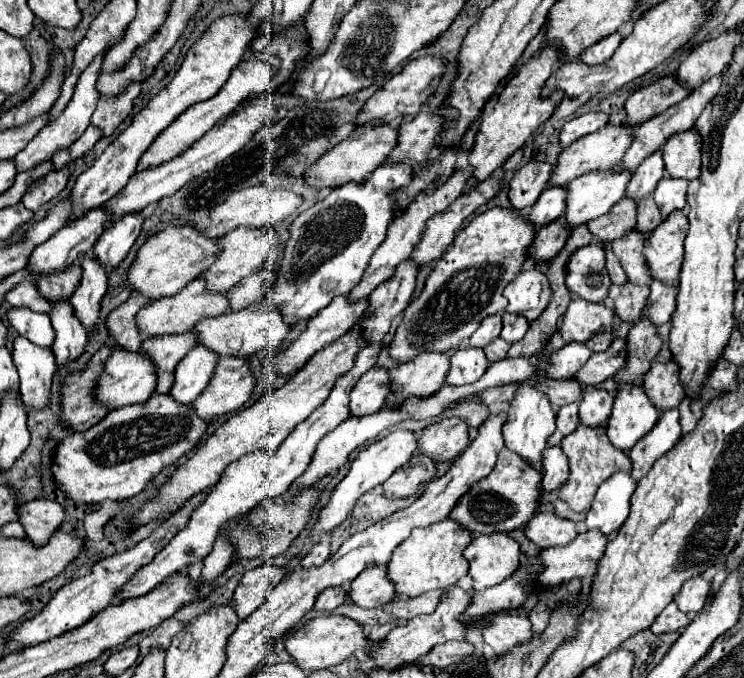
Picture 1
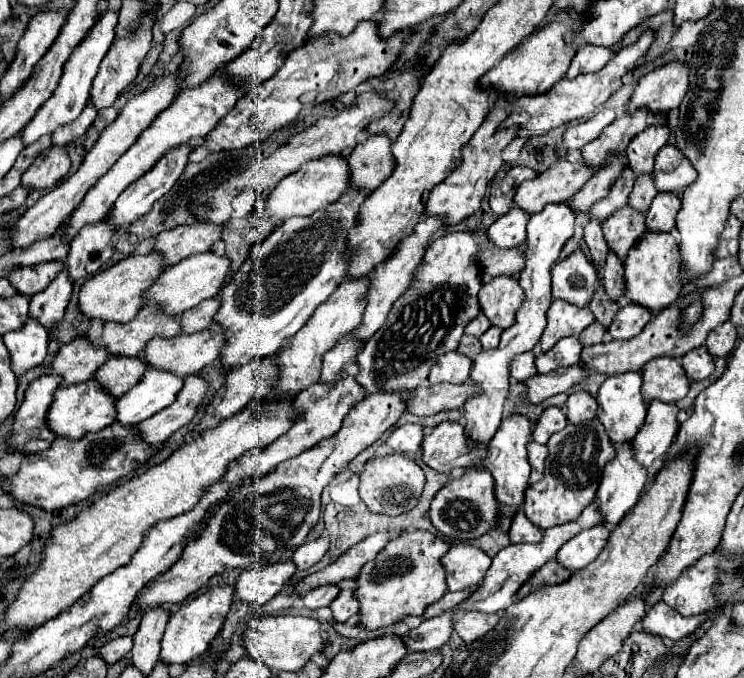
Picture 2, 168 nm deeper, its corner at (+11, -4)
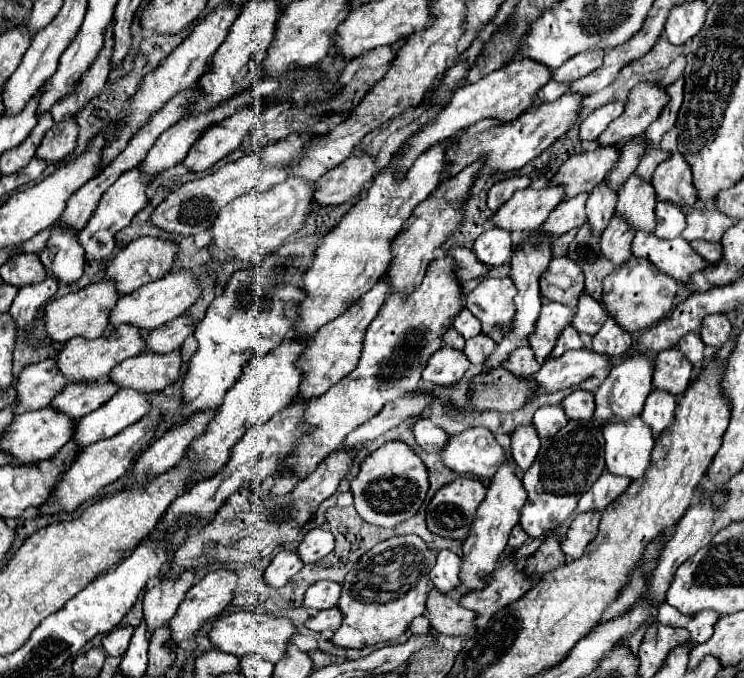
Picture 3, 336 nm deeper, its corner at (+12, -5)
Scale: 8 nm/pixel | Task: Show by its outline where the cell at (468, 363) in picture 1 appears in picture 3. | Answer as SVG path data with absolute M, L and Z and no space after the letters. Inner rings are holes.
M442 346L440 350L436 350L424 372L422 372L422 382L430 382L430 384L438 384L438 386L450 386L454 382L460 382L464 378L464 374L468 372L470 364L468 358L464 356L464 352L454 350L450 346Z

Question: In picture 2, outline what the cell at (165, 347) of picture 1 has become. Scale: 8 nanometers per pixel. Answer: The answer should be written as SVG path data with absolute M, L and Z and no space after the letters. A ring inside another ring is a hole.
M113 355L109 361L95 373L95 379L107 387L109 393L115 397L125 395L129 387L135 387L143 373L147 371L147 363L141 357L125 357L125 355Z

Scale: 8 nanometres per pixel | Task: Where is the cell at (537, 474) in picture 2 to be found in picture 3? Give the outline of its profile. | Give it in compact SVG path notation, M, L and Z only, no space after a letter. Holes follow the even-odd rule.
M518 426L512 434L510 434L510 452L514 462L522 468L528 470L540 450L540 438L536 434L536 428L532 426Z

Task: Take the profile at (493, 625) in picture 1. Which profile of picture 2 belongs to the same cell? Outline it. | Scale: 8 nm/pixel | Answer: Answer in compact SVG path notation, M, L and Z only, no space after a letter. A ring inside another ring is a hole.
M469 611L469 615L457 615L455 633L465 641L473 643L487 635L499 623L499 615L481 615L479 611Z

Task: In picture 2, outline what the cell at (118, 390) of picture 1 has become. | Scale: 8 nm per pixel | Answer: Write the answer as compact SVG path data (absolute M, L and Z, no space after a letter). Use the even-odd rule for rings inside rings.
M89 379L85 383L75 383L75 385L59 389L53 399L53 407L49 409L47 421L57 437L79 439L89 431L97 431L97 429L111 425L115 421L113 417L117 415L115 405L117 405L117 397L113 397L109 391L105 391L105 387L101 387L101 383L95 383L95 379Z

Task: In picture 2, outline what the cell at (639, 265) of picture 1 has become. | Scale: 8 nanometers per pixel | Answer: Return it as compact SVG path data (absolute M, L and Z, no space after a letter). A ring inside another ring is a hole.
M627 207L613 213L603 225L603 235L609 245L609 249L625 261L627 251L641 239L641 235L647 231L645 227L645 215L637 215L637 211L629 211Z

